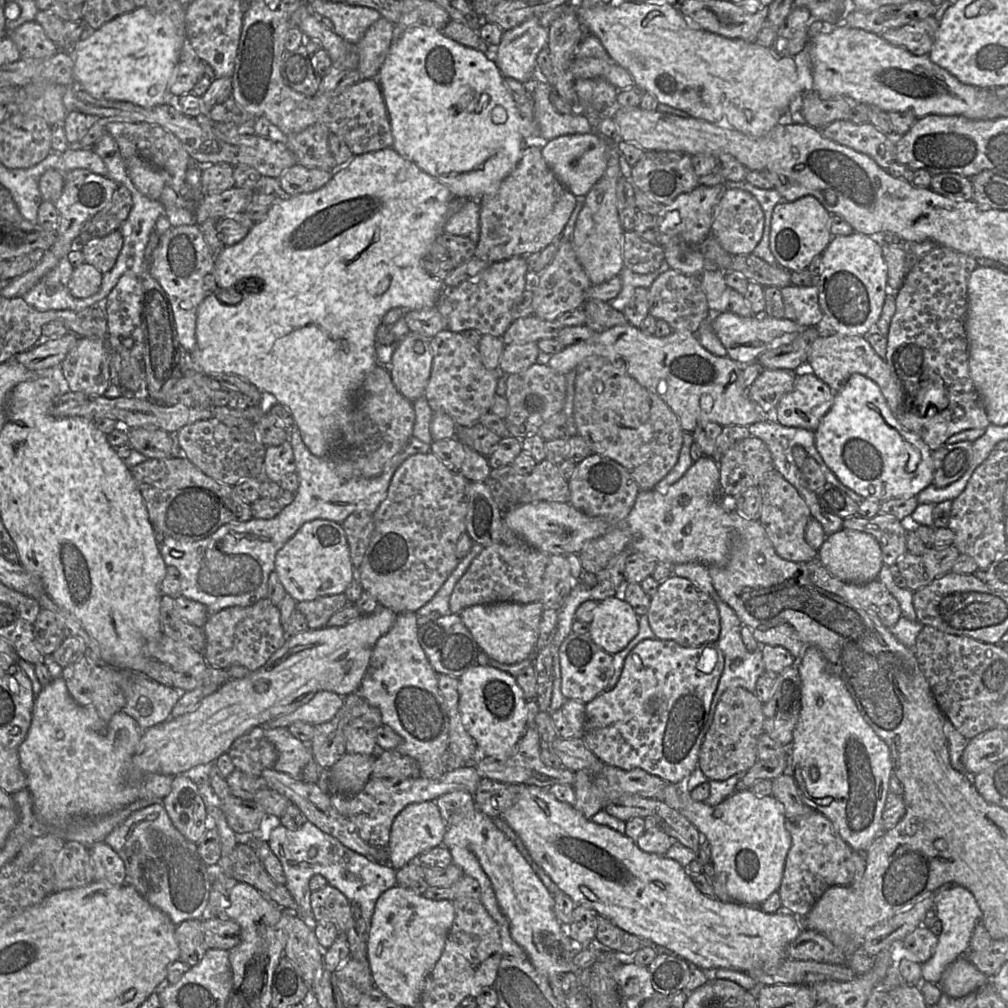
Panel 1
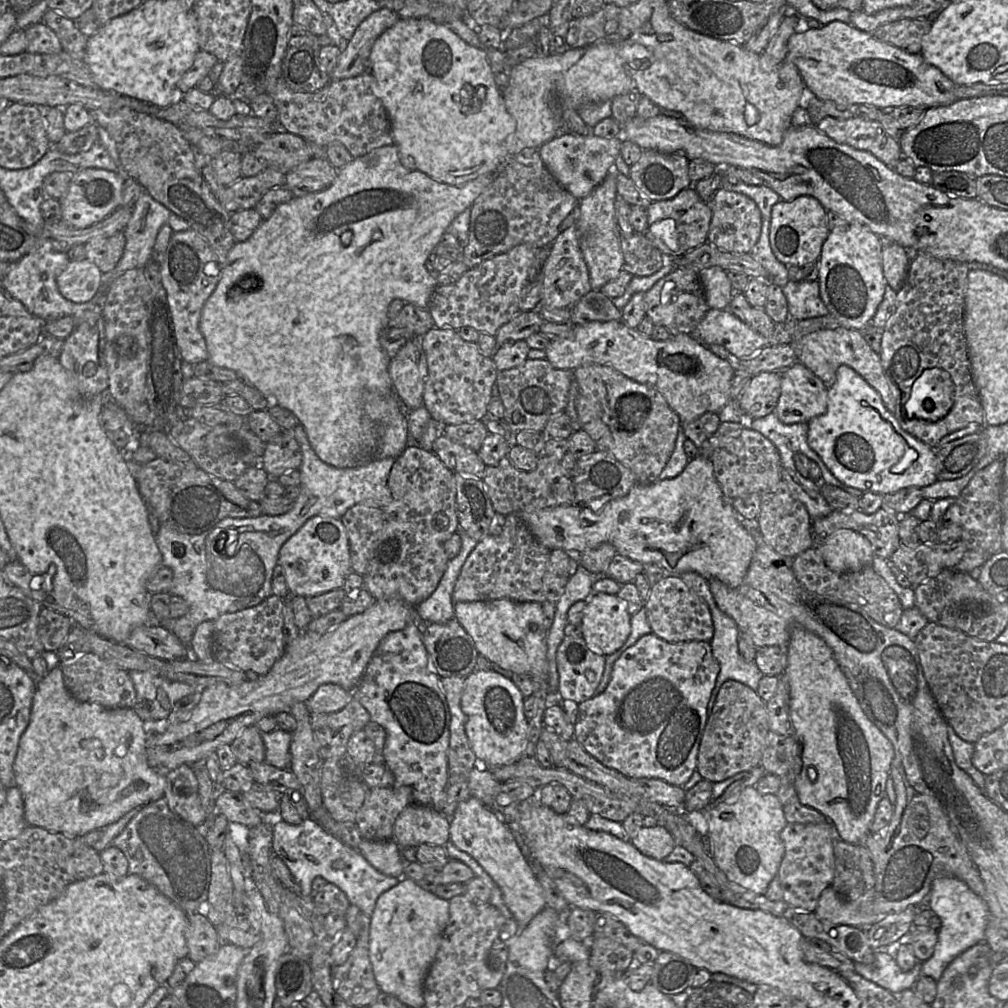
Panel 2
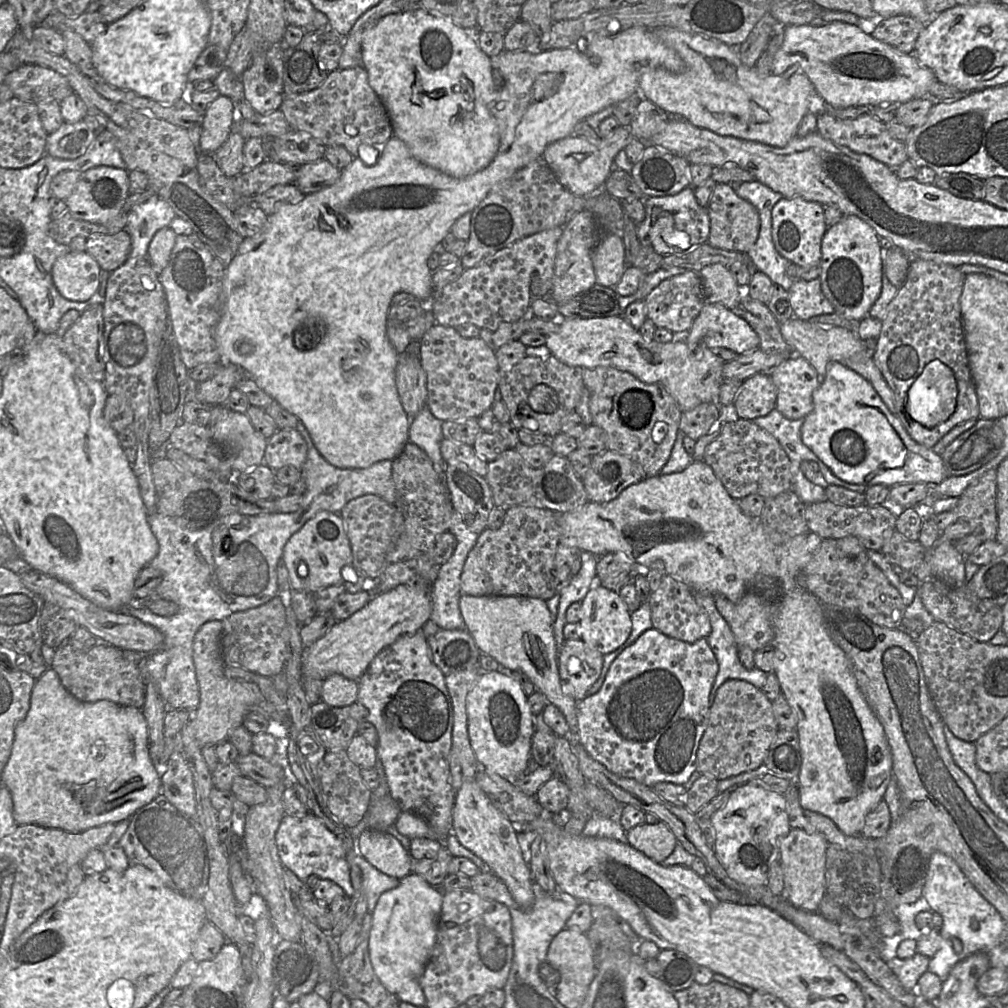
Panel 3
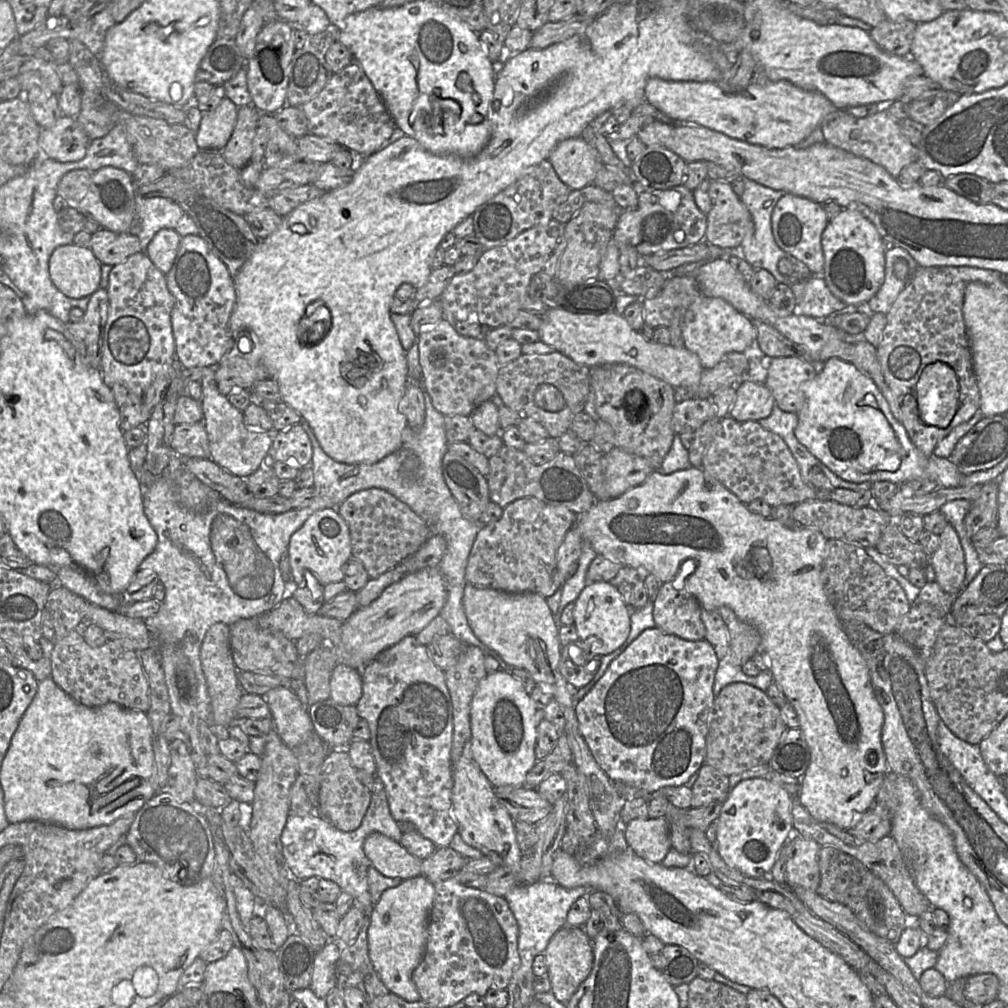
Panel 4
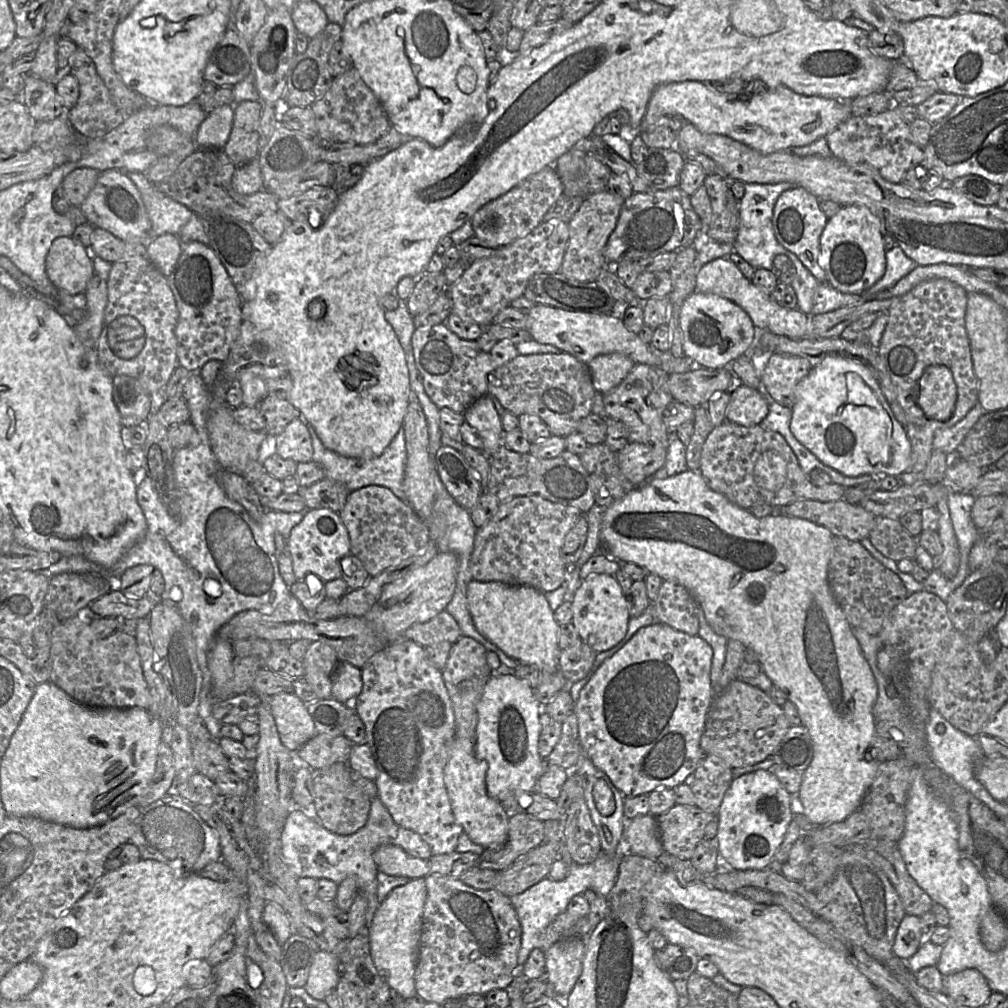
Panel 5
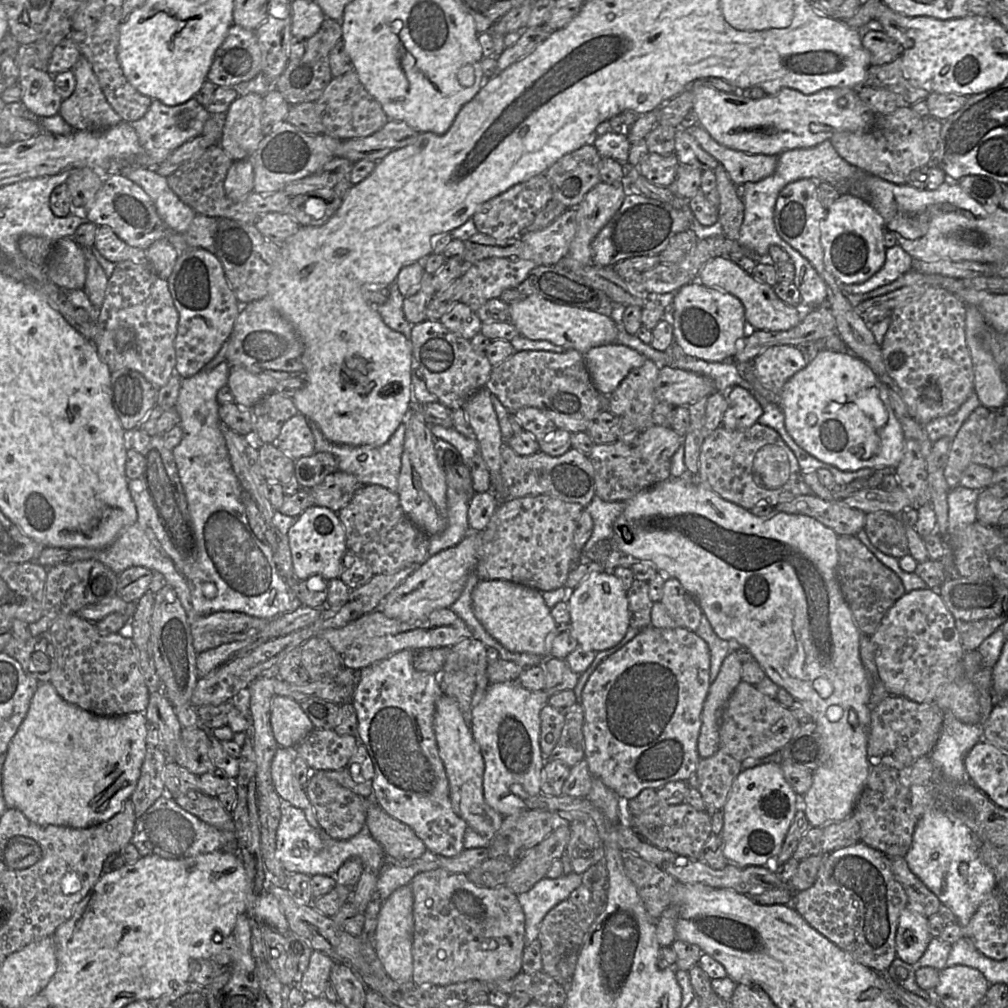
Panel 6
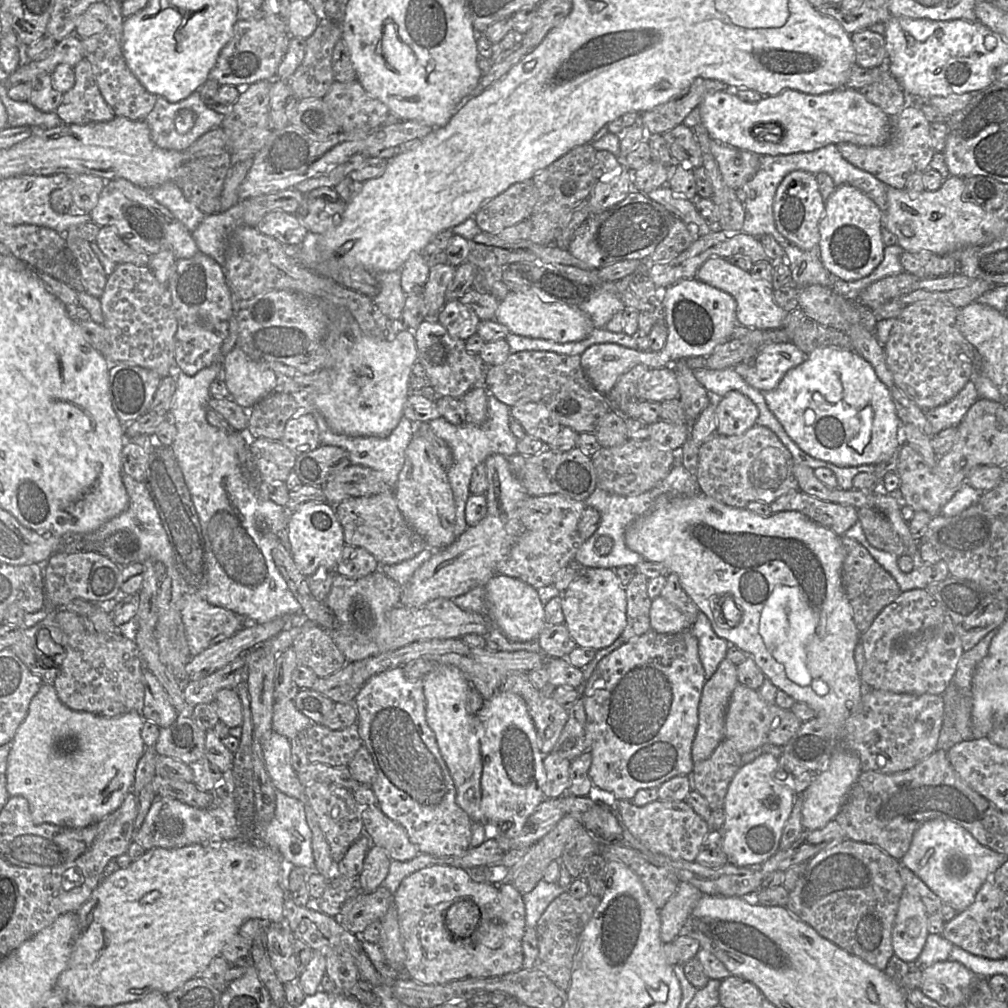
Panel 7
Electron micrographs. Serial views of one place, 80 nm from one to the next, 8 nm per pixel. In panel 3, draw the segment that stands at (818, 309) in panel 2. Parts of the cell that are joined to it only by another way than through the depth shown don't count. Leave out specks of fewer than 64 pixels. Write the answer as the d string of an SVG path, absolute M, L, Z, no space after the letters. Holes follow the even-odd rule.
M820 278L810 281L794 280L788 290L793 316L801 320L833 314L835 309L821 289Z

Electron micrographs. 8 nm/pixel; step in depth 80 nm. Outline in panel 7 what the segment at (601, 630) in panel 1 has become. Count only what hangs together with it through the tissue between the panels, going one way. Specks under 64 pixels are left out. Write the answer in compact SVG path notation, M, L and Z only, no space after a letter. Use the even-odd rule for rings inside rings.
M587 567L562 593L562 612L577 646L600 650L618 639L627 624L625 587L614 569Z

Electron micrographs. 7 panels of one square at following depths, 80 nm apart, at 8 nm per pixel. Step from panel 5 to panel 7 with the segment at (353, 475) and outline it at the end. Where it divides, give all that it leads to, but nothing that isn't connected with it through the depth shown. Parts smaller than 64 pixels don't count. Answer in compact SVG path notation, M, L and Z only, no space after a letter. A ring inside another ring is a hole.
M310 408L310 410L312 410L315 417L322 445L338 446L345 449L349 454L351 465L361 465L377 471L381 475L381 478L393 489L394 493L399 473L404 466L407 446L415 435L415 424L411 420L403 416L396 428L386 437L354 437L335 433L328 426L325 418L318 410L313 408Z

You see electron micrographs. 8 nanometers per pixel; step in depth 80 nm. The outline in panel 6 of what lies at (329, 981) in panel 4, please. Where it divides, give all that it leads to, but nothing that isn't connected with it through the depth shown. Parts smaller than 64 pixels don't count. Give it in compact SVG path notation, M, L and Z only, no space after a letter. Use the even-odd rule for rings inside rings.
M313 951L309 966L299 982L299 988L306 996L319 997L324 995L334 964L335 961L327 954Z

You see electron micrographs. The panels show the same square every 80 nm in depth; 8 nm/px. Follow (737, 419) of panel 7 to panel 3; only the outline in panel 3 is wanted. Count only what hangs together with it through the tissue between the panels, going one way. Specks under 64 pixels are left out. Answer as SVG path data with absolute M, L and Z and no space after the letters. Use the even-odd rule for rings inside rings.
M758 373L744 380L733 402L740 419L754 420L776 408L777 387L770 373Z

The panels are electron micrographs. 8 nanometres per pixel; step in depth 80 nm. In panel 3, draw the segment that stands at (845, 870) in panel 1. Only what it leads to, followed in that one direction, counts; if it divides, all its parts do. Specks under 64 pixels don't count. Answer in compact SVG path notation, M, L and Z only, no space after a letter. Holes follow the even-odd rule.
M791 828L779 844L780 858L784 875L782 896L797 908L815 912L826 894L826 839L817 833L807 833L800 828Z

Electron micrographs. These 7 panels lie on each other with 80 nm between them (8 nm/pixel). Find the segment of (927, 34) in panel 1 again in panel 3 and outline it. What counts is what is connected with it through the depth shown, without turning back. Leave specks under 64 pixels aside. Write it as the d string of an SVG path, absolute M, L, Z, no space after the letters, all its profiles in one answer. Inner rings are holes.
M896 15L873 21L871 35L902 53L914 55L915 44L925 25L907 15Z

